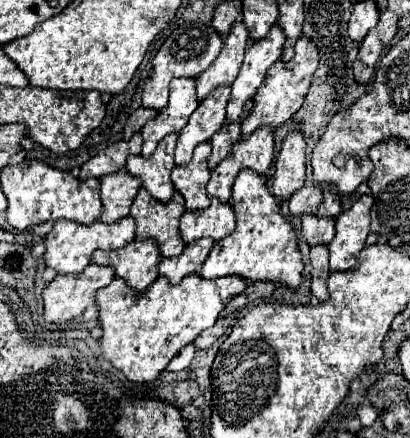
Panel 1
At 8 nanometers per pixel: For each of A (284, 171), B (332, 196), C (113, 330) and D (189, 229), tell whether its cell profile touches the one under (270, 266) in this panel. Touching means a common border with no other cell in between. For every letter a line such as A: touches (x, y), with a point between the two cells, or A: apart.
A: touches (275, 196)
B: apart
C: touches (223, 275)
D: touches (235, 222)

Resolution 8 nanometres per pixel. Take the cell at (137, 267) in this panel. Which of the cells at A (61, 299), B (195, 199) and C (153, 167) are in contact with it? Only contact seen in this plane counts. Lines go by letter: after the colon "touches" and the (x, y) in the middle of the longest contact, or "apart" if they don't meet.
A: touches (105, 265)
B: apart
C: apart

